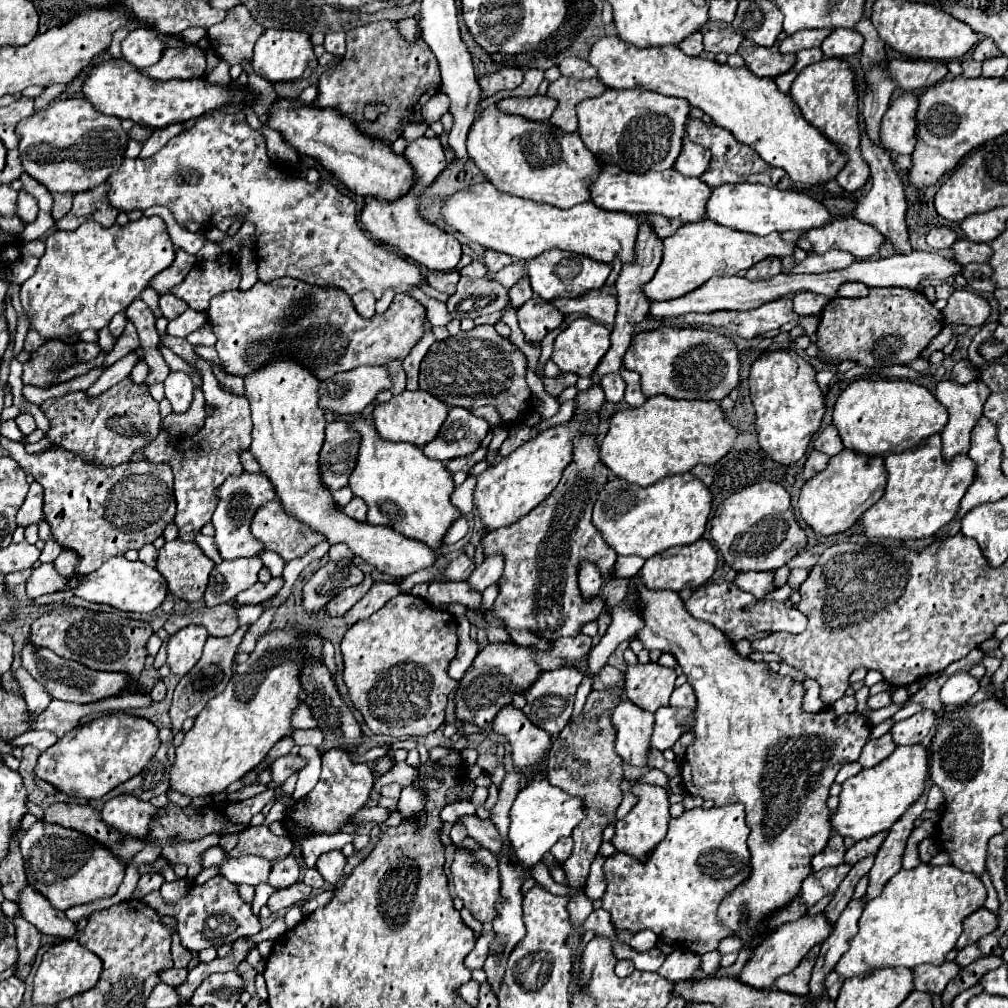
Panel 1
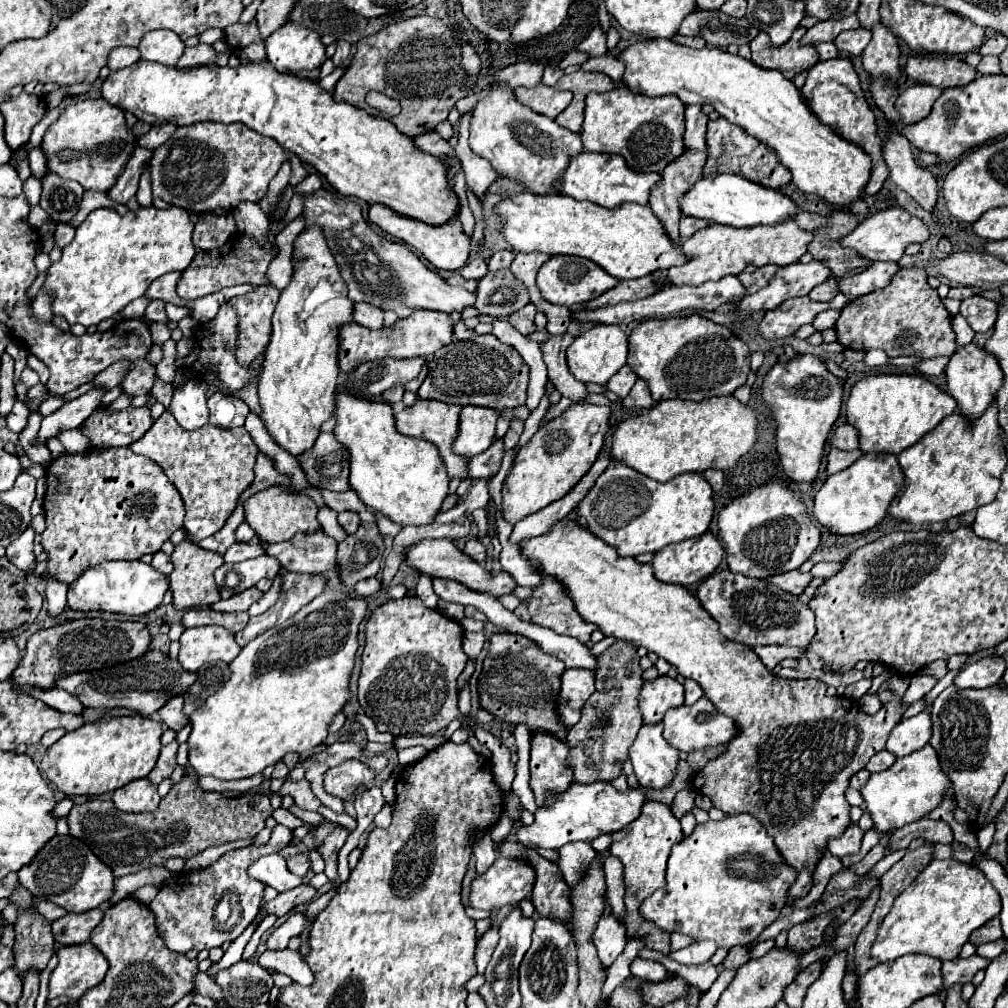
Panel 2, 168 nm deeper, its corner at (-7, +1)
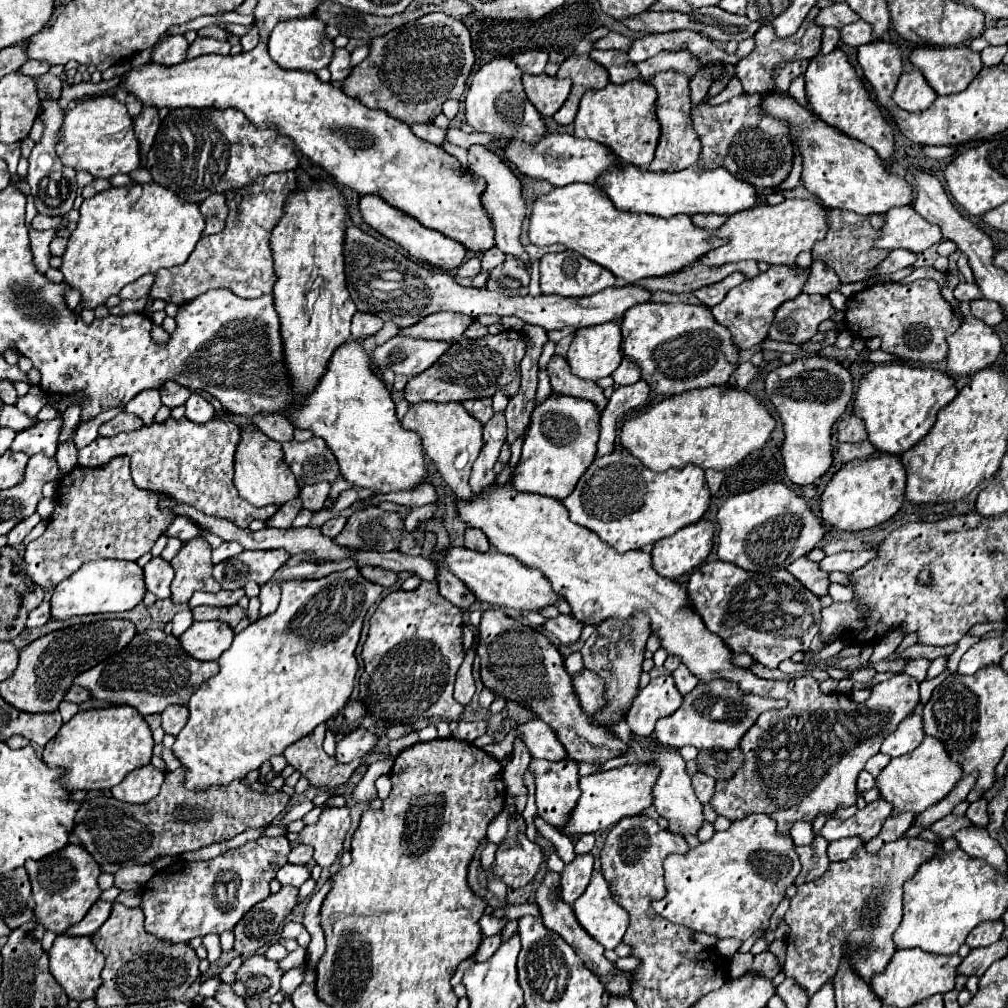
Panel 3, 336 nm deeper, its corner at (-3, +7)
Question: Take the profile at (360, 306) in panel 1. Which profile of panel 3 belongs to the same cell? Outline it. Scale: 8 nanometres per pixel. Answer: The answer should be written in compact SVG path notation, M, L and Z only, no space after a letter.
M355 312L353 316L353 324L351 324L351 334L355 338L367 338L367 336L373 336L379 328L383 326L383 320L377 318L375 314L369 314L369 312Z

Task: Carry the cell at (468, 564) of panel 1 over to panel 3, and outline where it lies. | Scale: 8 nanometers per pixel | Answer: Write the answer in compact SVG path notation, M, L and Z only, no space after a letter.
M467 528L465 530L465 548L477 550L477 552L487 552L489 546L491 544L489 544L483 530L479 530L479 528Z

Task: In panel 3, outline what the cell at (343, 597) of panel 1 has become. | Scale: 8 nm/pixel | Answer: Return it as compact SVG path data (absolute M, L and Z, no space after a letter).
M365 566L359 570L361 576L373 584L381 584L385 588L393 586L395 580L397 580L397 574L395 572L389 572L389 570L383 570L383 568L373 568L373 566Z

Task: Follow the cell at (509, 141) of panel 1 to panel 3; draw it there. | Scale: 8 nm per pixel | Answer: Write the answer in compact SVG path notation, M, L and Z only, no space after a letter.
M495 58L489 64L483 64L473 74L473 82L465 98L465 110L465 118L475 132L493 134L501 144L509 144L515 140L535 144L549 134L541 114L535 110L535 106L523 92L521 72L511 60L505 58Z

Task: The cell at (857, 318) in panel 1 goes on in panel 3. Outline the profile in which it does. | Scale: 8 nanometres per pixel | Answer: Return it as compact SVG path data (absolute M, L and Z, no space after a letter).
M917 280L911 284L877 282L853 294L847 300L845 326L859 340L873 336L881 338L881 348L905 360L941 362L947 358L947 336L951 336L961 322L953 316L953 308L941 296L935 280Z

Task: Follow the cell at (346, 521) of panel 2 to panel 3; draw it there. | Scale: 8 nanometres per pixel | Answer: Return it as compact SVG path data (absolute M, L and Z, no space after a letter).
M345 516L331 518L331 520L327 520L327 522L321 526L321 530L323 530L323 534L325 534L325 536L335 538L335 536L345 528L345 522L347 522L347 518L345 518Z

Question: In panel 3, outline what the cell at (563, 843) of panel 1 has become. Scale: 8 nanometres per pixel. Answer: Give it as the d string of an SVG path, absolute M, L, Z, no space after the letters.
M577 854L573 862L565 864L561 874L561 896L565 902L575 902L587 888L593 874L593 854Z

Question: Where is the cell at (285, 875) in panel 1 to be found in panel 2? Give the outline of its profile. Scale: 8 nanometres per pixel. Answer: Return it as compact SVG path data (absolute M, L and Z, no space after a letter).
M295 854L295 856L287 858L287 868L297 876L305 876L305 872L309 870L309 864L311 864L309 856L305 856L305 854Z

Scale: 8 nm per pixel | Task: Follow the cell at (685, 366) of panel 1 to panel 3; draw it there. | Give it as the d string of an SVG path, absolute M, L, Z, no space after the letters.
M647 302L625 312L621 332L623 354L641 368L641 378L661 396L725 384L739 366L739 348L707 306Z

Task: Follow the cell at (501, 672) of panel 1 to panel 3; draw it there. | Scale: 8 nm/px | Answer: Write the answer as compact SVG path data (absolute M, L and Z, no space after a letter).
M489 610L483 614L479 634L481 642L477 654L481 658L481 680L485 688L493 690L495 696L521 704L549 724L559 742L565 746L569 758L575 758L575 762L603 764L609 758L627 752L625 746L615 740L613 732L593 724L581 710L577 698L573 698L573 684L569 672L565 670L563 656L545 634L505 616L499 610Z

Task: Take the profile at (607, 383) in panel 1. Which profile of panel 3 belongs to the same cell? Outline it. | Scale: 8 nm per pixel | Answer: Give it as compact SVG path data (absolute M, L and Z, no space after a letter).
M623 358L623 362L621 362L619 368L611 374L611 378L615 380L617 386L621 386L621 384L633 384L633 382L641 380L641 372L639 372L639 368L637 368L629 358Z

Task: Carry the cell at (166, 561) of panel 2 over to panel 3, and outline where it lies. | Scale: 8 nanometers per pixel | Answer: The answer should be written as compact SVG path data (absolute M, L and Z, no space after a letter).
M155 556L151 558L147 564L145 564L145 584L147 584L147 590L153 592L157 598L169 598L171 592L169 592L169 584L173 580L173 566L163 560L161 556Z

